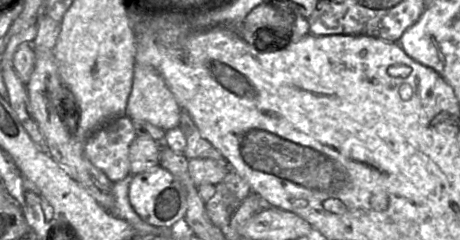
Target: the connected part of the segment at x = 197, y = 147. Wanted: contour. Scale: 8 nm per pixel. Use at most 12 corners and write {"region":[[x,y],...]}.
{"region":[[181,109],[178,127],[186,137],[188,159],[229,162],[202,137],[191,116]]}

